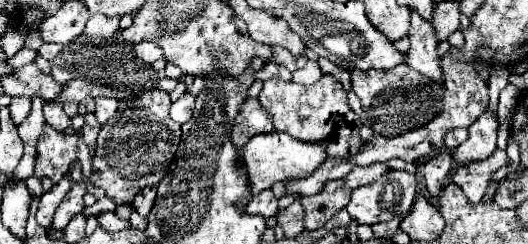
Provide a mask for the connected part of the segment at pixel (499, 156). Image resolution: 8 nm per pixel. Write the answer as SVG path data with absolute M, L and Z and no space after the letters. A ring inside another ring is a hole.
M496 149L494 155L490 155L486 161L468 163L468 165L460 167L460 169L452 175L452 181L462 187L462 191L466 193L466 197L468 197L472 203L478 203L478 201L484 197L486 187L488 187L492 175L494 175L498 169L508 167L508 165L510 165L510 159L508 159L506 151Z

